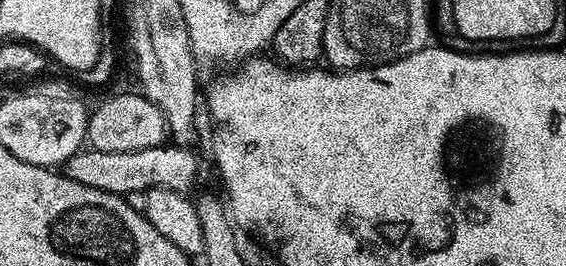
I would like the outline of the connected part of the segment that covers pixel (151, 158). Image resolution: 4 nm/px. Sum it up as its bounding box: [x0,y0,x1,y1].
[61,145,195,196]

